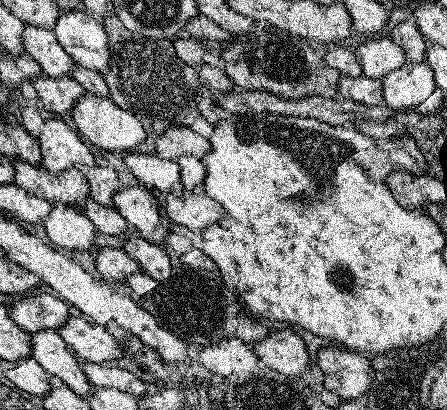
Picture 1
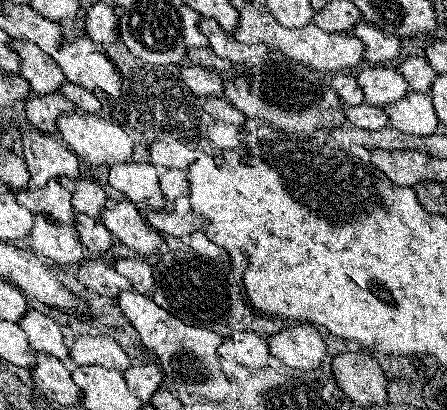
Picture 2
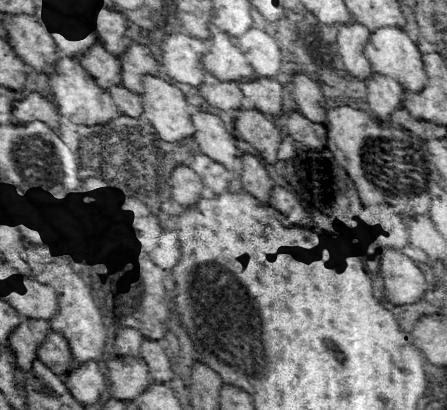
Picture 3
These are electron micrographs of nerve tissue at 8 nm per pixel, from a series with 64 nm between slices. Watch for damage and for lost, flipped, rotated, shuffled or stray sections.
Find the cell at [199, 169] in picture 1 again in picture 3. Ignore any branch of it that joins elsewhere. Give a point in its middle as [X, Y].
[216, 178]

